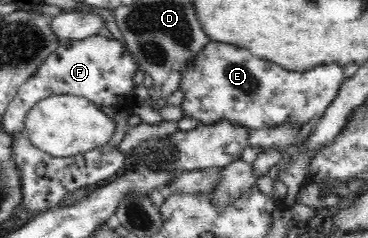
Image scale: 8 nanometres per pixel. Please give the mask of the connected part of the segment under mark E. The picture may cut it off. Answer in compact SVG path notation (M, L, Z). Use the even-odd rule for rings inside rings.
M210 41L196 56L195 64L186 65L181 73L179 90L184 93L181 103L183 116L200 121L201 126L215 125L226 121L248 131L267 128L290 127L301 128L304 124L315 121L332 104L338 95L340 86L346 80L344 68L338 64L315 66L314 70L289 71L279 64L267 61L242 50L240 46L228 46L218 41Z

